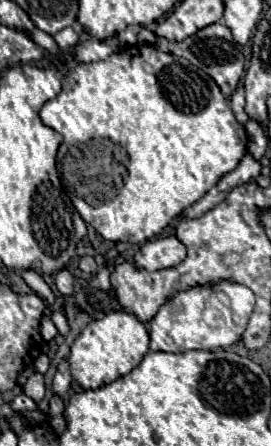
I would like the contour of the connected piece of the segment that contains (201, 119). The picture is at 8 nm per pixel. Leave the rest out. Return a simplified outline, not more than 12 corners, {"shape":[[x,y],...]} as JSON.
{"shape":[[138,44],[44,104],[64,188],[142,244],[246,154],[190,60]]}

